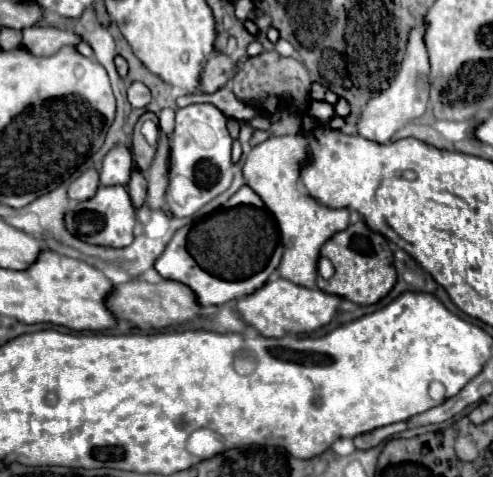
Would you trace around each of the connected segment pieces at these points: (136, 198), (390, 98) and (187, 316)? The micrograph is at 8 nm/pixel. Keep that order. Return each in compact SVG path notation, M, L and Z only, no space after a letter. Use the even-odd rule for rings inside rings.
M136 168L136 170L132 172L132 178L130 178L128 186L126 186L126 190L128 190L130 198L132 198L132 204L134 204L136 208L140 208L140 206L144 204L144 200L146 200L146 186L148 186L148 182L146 182L144 174Z
M424 20L418 22L418 26L414 26L408 34L408 44L406 44L406 54L400 66L400 72L396 74L394 82L380 92L376 98L372 98L366 106L366 110L360 116L360 122L356 126L356 134L374 140L378 144L386 144L392 140L394 132L400 130L404 124L408 124L410 120L416 120L424 114L426 106L428 106L428 90L430 90L430 80L428 80L428 72L430 72L430 64L428 64L428 50L424 48L424 28L428 24L424 24Z
M136 280L136 282L116 286L114 292L106 298L106 306L116 314L118 320L130 320L144 332L190 322L196 316L200 316L202 310L202 306L196 300L196 294L188 286L172 280L164 280L160 284Z

